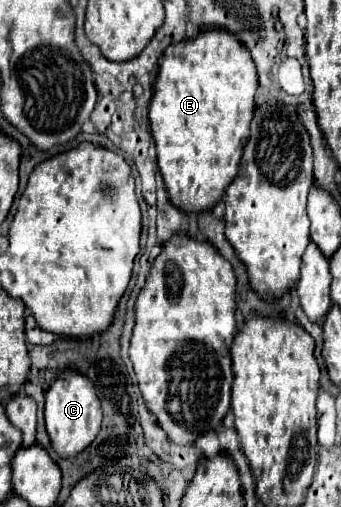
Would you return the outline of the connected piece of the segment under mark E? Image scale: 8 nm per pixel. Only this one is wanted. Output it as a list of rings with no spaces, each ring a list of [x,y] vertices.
[[[204,30],[194,40],[168,46],[160,60],[160,72],[150,102],[150,128],[158,152],[158,168],[164,178],[168,198],[184,212],[212,210],[224,196],[226,186],[234,180],[242,148],[250,136],[250,118],[254,116],[254,94],[258,90],[256,66],[248,50],[224,30]]]

